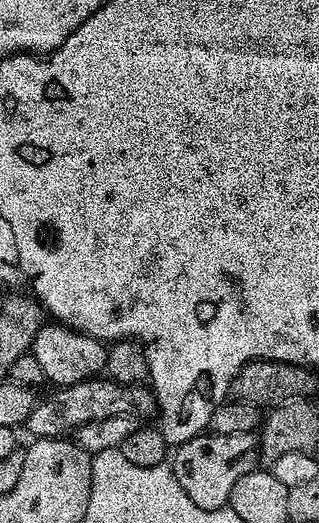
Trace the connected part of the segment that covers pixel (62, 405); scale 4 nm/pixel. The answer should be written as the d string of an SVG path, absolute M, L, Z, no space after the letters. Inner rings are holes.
M93 377L85 379L83 383L76 383L73 387L52 389L48 396L37 398L34 409L30 413L26 430L37 435L40 441L55 441L69 433L75 432L77 427L90 421L102 421L107 415L129 415L131 419L143 421L152 414L157 414L156 395L151 386L136 385L125 389L119 383L113 383L108 377Z

